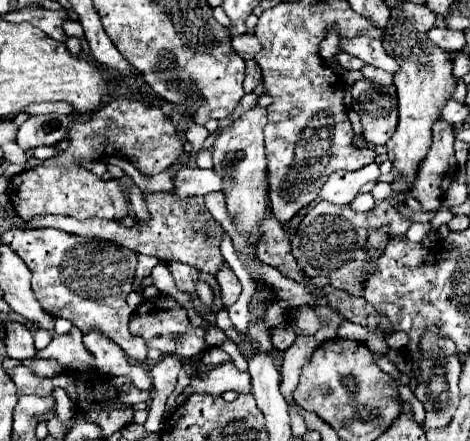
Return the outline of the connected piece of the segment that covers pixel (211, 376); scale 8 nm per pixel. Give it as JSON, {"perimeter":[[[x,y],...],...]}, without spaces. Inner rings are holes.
{"perimeter":[[[222,363],[212,371],[206,371],[202,377],[192,377],[190,385],[184,389],[184,395],[192,393],[208,393],[208,395],[222,395],[224,391],[236,393],[250,393],[252,391],[252,377],[248,371],[238,371],[234,363]]]}

